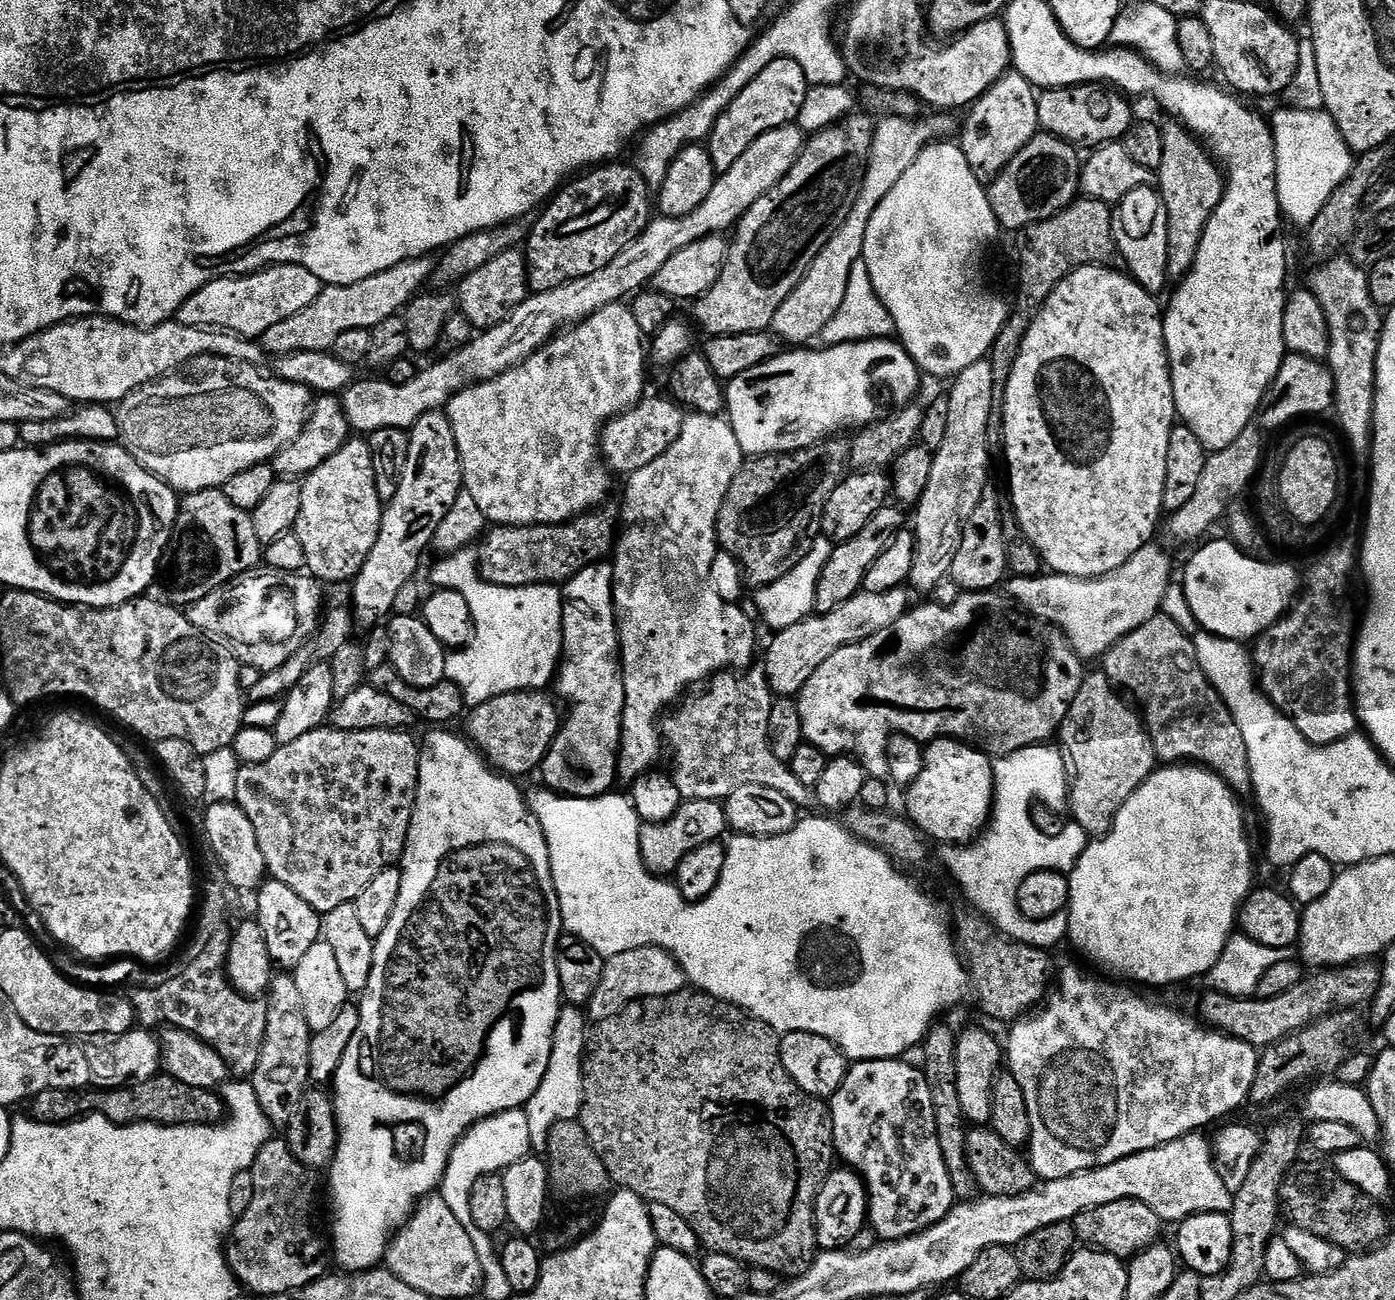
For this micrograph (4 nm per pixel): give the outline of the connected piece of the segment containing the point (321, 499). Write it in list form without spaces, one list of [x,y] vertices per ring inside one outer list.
[[[349,438],[318,470],[303,477],[300,489],[302,510],[298,510],[294,531],[306,553],[307,571],[325,585],[355,580],[370,550],[374,550],[374,542],[378,542],[384,513],[374,482],[374,458],[367,439]]]

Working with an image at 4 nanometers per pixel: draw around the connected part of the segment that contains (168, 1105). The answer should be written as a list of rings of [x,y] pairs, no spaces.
[[[153,1074],[141,1084],[132,1082],[103,1090],[47,1088],[32,1097],[30,1107],[31,1119],[39,1124],[69,1124],[81,1116],[93,1114],[104,1116],[115,1124],[218,1124],[226,1116],[224,1101],[215,1091],[186,1086],[186,1082],[163,1074]]]

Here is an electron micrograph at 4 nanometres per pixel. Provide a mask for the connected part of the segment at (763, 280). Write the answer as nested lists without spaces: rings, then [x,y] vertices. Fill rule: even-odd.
[[[868,114],[849,115],[832,127],[815,133],[805,143],[790,174],[786,174],[786,178],[782,178],[782,182],[778,182],[774,190],[762,194],[762,198],[758,198],[758,202],[754,202],[750,210],[746,210],[731,233],[728,257],[722,266],[722,272],[718,274],[718,280],[694,304],[696,320],[700,323],[701,330],[708,332],[709,337],[750,334],[771,329],[774,314],[778,314],[778,306],[786,302],[794,286],[802,282],[810,262],[814,262],[822,246],[826,246],[826,242],[834,238],[838,226],[846,222],[846,214],[850,214],[858,198],[858,190],[868,169],[873,135],[874,120]]]

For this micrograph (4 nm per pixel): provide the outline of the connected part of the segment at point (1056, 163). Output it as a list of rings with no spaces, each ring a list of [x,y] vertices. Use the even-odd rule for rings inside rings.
[[[1037,134],[1022,151],[987,185],[988,201],[996,215],[996,221],[1001,229],[1019,233],[1020,229],[1030,226],[1034,222],[1042,222],[1062,210],[1073,207],[1077,203],[1076,196],[1081,195],[1080,170],[1082,156],[1079,156],[1077,145],[1068,144],[1056,136]]]

